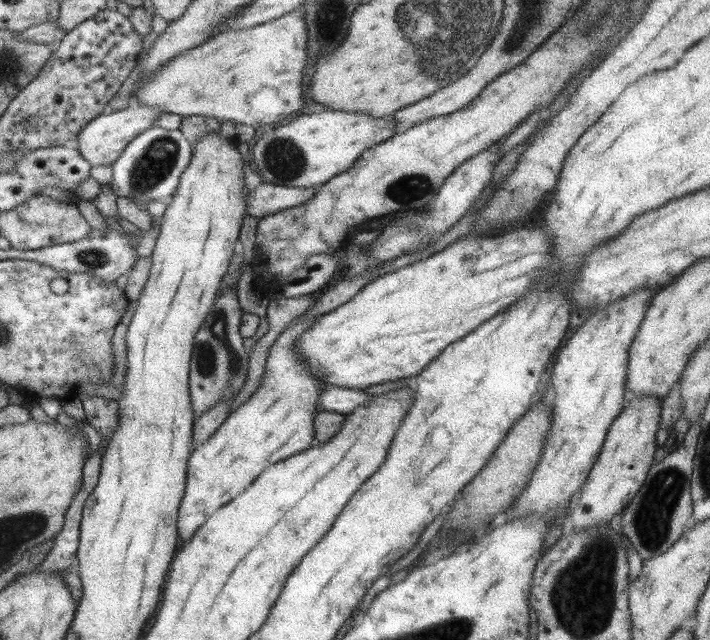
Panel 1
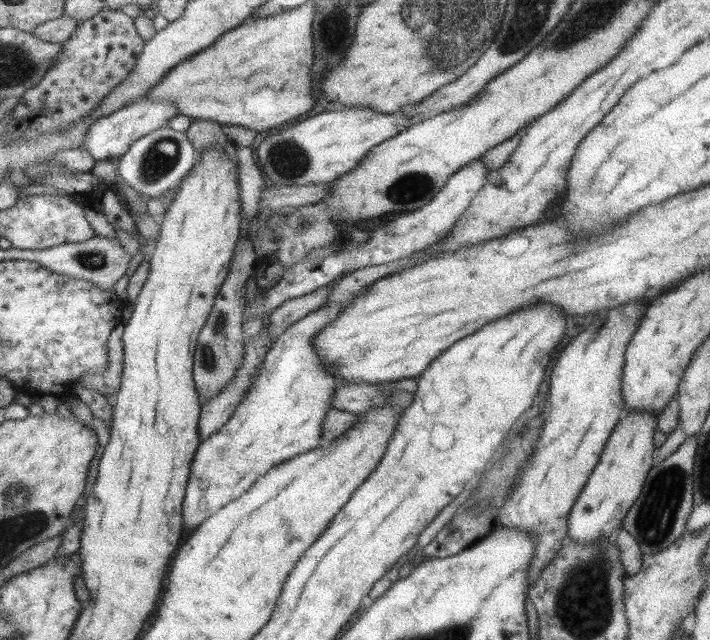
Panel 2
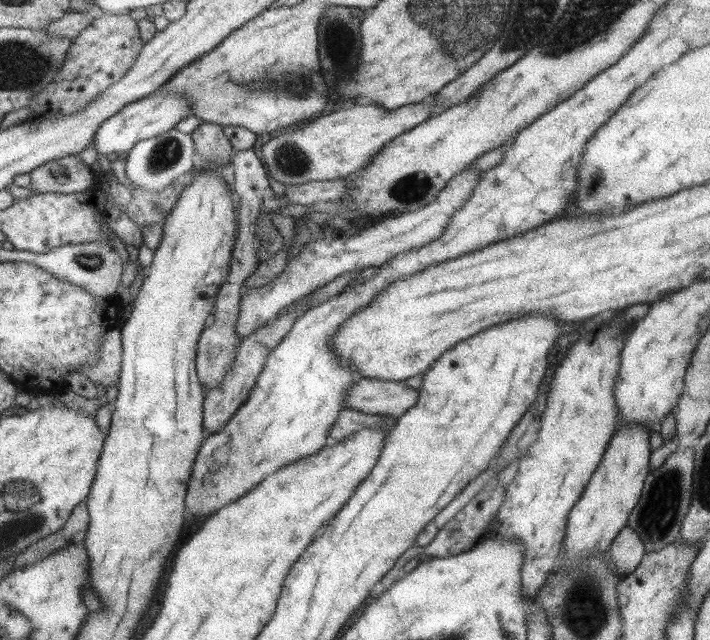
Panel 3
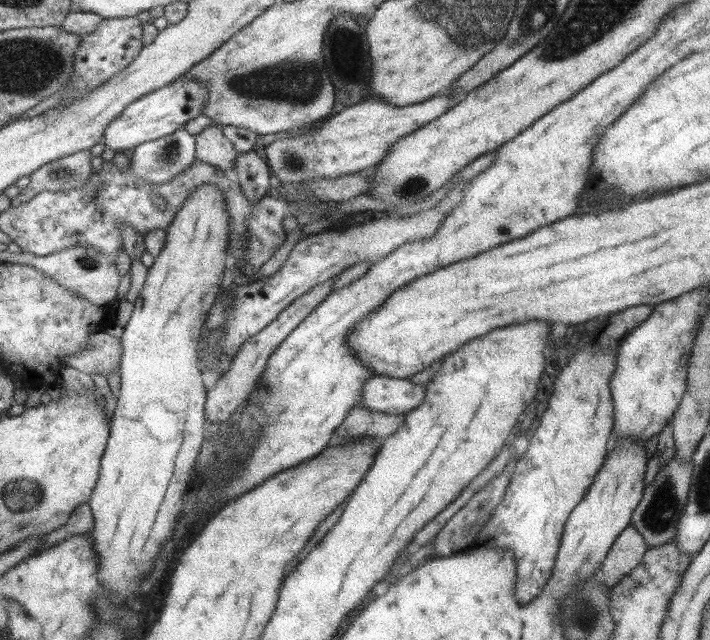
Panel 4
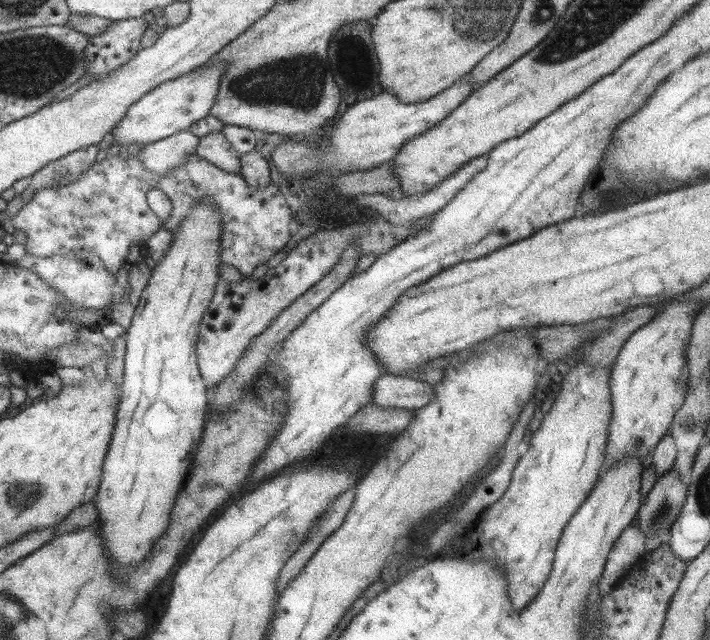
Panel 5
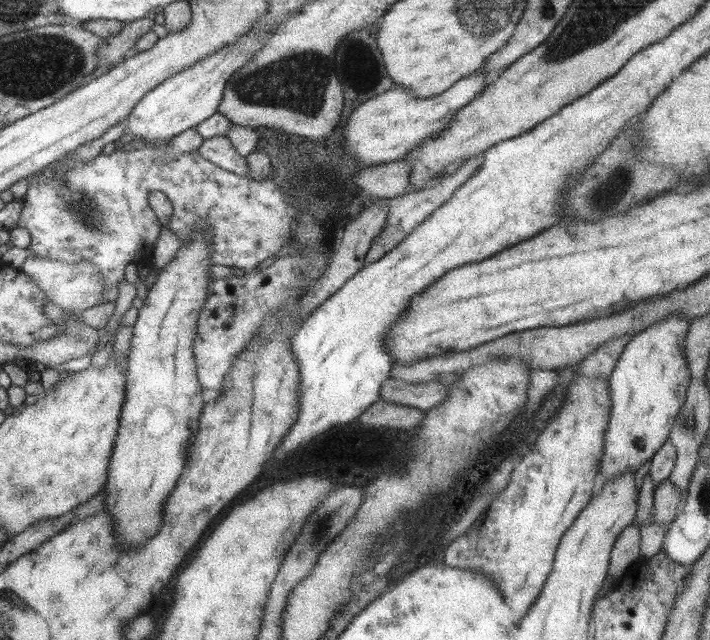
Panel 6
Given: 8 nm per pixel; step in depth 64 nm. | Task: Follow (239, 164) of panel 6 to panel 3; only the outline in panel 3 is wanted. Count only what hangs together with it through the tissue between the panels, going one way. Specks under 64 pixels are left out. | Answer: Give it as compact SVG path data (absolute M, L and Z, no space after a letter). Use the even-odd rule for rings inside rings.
M203 121L191 135L196 152L211 165L222 168L231 163L235 150L222 126Z

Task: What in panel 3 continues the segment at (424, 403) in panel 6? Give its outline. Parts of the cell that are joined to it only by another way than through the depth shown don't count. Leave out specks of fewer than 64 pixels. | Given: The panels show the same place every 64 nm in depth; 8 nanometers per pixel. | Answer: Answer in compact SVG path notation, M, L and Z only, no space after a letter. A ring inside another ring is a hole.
M362 377L348 388L344 407L366 414L399 417L416 404L418 396L418 389L408 387L404 381Z

